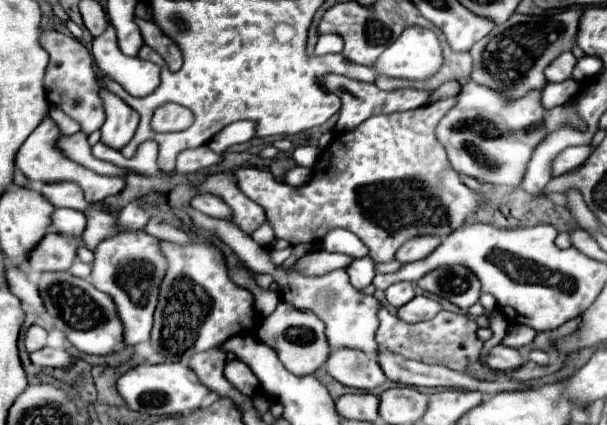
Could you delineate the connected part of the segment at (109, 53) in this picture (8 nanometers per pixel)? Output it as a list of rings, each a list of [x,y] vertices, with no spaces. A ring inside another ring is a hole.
[[[108,25],[104,35],[94,39],[92,55],[96,67],[120,83],[132,97],[146,97],[160,85],[160,67],[150,61],[124,55],[118,47],[112,25]]]

